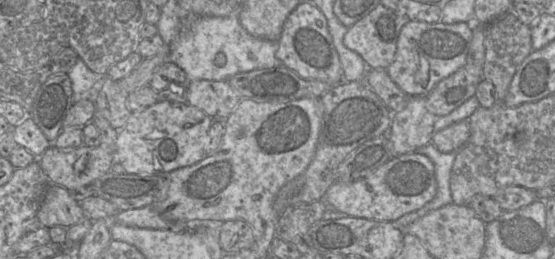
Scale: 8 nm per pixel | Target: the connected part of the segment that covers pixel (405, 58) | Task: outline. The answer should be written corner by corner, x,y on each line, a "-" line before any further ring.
409,21
401,29
394,61
386,72
409,97
426,96
441,80
466,64
472,34
472,23

